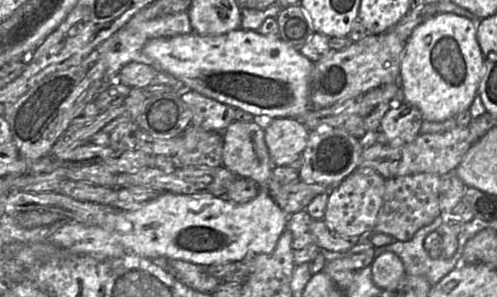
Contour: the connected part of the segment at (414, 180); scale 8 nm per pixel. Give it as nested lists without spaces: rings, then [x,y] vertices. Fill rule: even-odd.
[[[418,173],[386,179],[383,202],[372,233],[384,233],[405,242],[422,227],[440,216],[439,198],[442,176]]]

